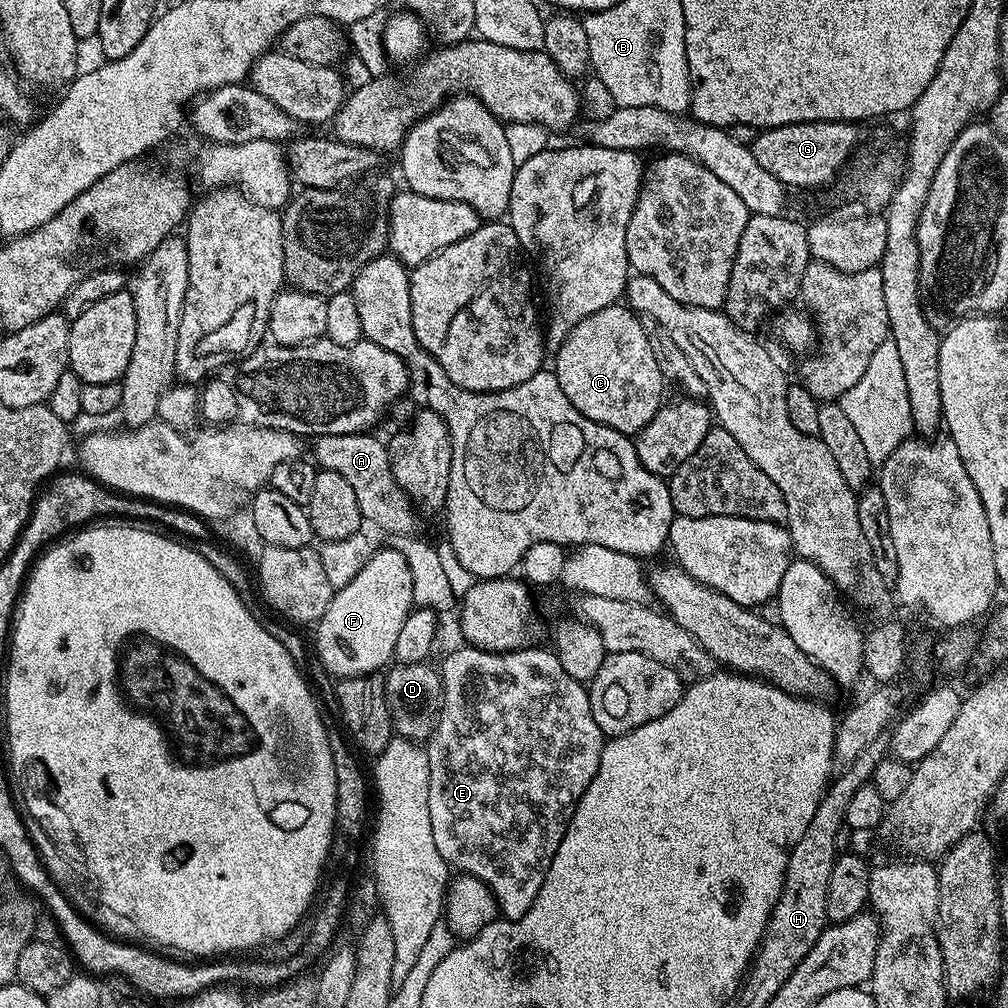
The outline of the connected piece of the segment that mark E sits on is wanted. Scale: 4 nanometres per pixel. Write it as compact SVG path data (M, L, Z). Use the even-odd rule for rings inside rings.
M541 646L516 648L513 652L487 652L481 648L463 647L454 649L445 658L444 665L438 668L440 715L436 718L436 729L426 741L430 762L430 830L434 830L434 846L438 846L438 854L442 854L449 866L457 873L481 880L492 892L499 915L505 920L517 920L534 906L534 898L538 898L538 890L542 890L546 870L550 870L550 862L554 862L554 854L564 840L576 803L590 786L594 774L598 774L606 737L598 722L594 722L588 688L562 670L562 662L558 662L555 651L548 649L547 652Z

